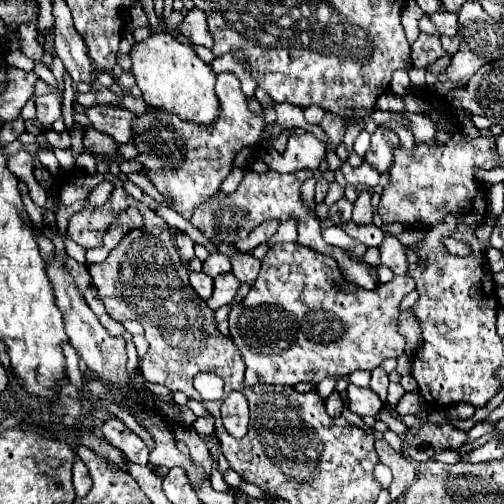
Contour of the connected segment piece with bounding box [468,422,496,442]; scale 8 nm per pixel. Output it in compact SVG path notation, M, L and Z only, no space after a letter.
M480 422L480 424L476 424L472 430L468 430L468 442L476 440L476 438L480 438L484 434L490 434L494 430L494 426L496 426L494 422Z

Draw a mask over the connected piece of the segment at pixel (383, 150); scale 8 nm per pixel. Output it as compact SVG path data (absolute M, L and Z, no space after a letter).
M380 126L372 134L372 144L370 144L370 150L366 152L364 160L370 166L374 166L378 170L378 174L384 174L392 164L392 154L394 154L398 144L400 144L398 136L392 130L386 130Z

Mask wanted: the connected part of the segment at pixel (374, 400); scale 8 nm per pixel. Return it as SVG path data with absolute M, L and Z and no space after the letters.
M354 384L348 386L348 402L350 410L358 416L376 416L384 402L370 388L358 388Z

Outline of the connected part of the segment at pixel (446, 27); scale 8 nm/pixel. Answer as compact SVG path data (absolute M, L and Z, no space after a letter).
M436 12L432 14L432 24L441 35L455 36L458 32L458 16L450 12Z

